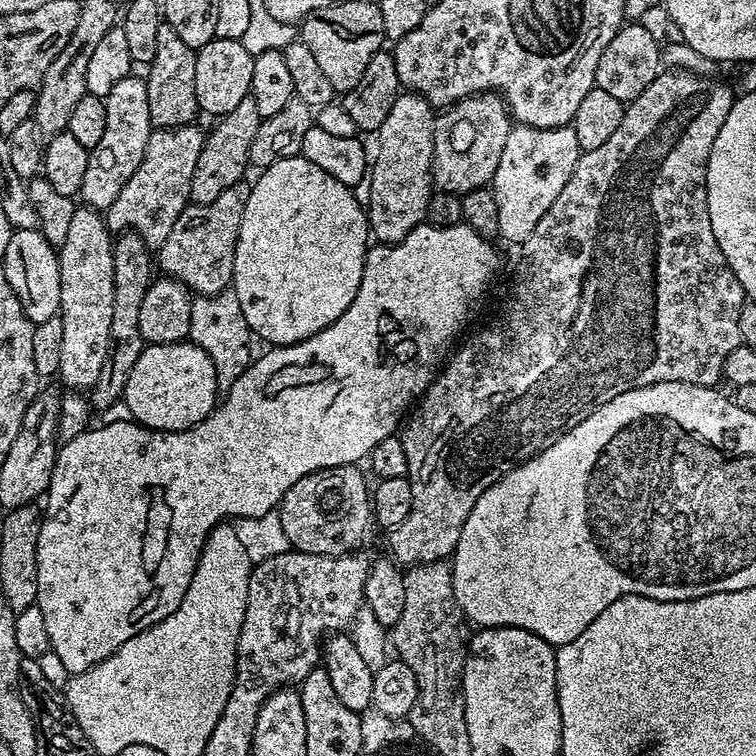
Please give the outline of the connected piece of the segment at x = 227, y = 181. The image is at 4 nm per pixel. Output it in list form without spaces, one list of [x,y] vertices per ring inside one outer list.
[[[248,95],[238,102],[230,114],[219,117],[216,124],[204,138],[204,149],[198,154],[198,166],[194,166],[194,178],[190,178],[191,203],[205,204],[214,202],[218,194],[230,190],[230,186],[241,183],[245,179],[244,171],[249,171],[250,142],[254,142],[254,134],[258,134],[258,126],[262,117],[258,114],[258,106],[254,106],[254,98]]]

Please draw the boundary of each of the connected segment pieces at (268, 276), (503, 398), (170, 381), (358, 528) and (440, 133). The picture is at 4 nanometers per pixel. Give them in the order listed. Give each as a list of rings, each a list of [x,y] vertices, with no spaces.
[[[298,155],[290,158],[282,158],[274,162],[270,167],[263,169],[256,181],[251,181],[250,198],[246,198],[246,210],[242,213],[242,226],[238,230],[238,242],[234,250],[234,270],[232,271],[232,282],[230,288],[236,292],[238,303],[242,308],[242,314],[248,323],[251,331],[261,336],[272,346],[281,344],[297,344],[330,326],[341,316],[354,302],[358,294],[358,286],[362,282],[364,273],[364,259],[368,256],[370,247],[370,231],[368,224],[368,214],[366,208],[359,204],[355,198],[353,189],[349,185],[338,182],[338,178],[330,178],[322,166],[314,166],[306,157]]]
[[[696,70],[661,71],[654,82],[650,82],[650,86],[646,86],[646,90],[642,90],[642,94],[638,94],[638,98],[625,107],[622,123],[618,130],[614,130],[614,135],[603,146],[598,146],[598,150],[581,152],[574,166],[574,174],[570,174],[570,182],[562,186],[562,194],[554,198],[554,206],[542,214],[542,222],[534,226],[534,234],[530,234],[530,238],[526,238],[519,249],[520,265],[516,268],[512,293],[500,317],[489,328],[474,333],[464,345],[461,343],[449,355],[432,385],[407,417],[402,428],[402,439],[406,446],[407,478],[414,502],[410,502],[410,514],[406,522],[387,533],[388,544],[393,552],[391,555],[397,564],[415,566],[447,561],[458,546],[458,538],[462,538],[462,525],[466,518],[470,518],[470,510],[474,510],[474,502],[478,502],[482,493],[517,464],[538,456],[543,448],[550,447],[564,432],[578,426],[582,418],[590,418],[590,414],[594,414],[598,406],[610,402],[610,398],[618,398],[618,394],[626,394],[626,390],[658,382],[686,382],[703,388],[721,383],[726,358],[730,358],[731,352],[742,344],[738,318],[744,309],[746,297],[742,282],[738,282],[734,270],[730,270],[726,254],[722,254],[718,238],[714,238],[714,226],[710,226],[710,210],[706,202],[706,166],[714,138],[718,138],[718,130],[722,130],[722,122],[726,122],[726,114],[730,114],[732,109],[734,92],[722,81],[707,80],[698,73]]]
[[[191,342],[178,344],[150,344],[144,347],[130,378],[126,378],[123,407],[128,407],[127,415],[143,428],[153,428],[156,432],[181,432],[192,428],[210,415],[218,403],[218,389],[215,368],[206,350]]]
[[[343,464],[342,466],[334,466],[333,468],[323,468],[322,470],[318,470],[314,474],[306,474],[306,478],[298,478],[298,482],[294,482],[294,486],[290,486],[290,490],[286,490],[286,494],[282,497],[282,499],[280,499],[280,507],[278,511],[279,511],[280,517],[282,518],[282,530],[286,530],[286,538],[288,539],[288,543],[289,545],[291,545],[293,549],[295,549],[295,551],[305,552],[306,554],[318,554],[319,556],[346,556],[346,555],[355,553],[357,549],[359,549],[356,547],[358,547],[359,544],[363,542],[364,535],[366,535],[368,532],[368,524],[370,528],[370,521],[373,519],[372,502],[370,499],[370,484],[367,484],[367,482],[364,481],[364,476],[362,473],[359,472],[360,470],[361,469],[357,467],[357,465],[355,464]]]
[[[479,92],[476,96],[467,96],[452,107],[439,113],[438,123],[433,134],[432,183],[441,192],[465,194],[491,185],[498,170],[498,161],[502,159],[502,150],[506,150],[506,138],[510,138],[514,121],[504,103],[504,97],[495,92]]]

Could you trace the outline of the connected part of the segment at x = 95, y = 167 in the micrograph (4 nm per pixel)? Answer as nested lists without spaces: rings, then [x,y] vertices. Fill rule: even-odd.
[[[130,74],[126,78],[122,78],[122,82],[115,84],[114,90],[110,90],[110,94],[103,97],[103,101],[106,106],[106,131],[102,133],[98,146],[94,146],[89,151],[86,175],[82,177],[82,186],[78,193],[79,199],[87,207],[97,210],[107,210],[114,202],[114,198],[118,198],[118,194],[122,194],[122,186],[126,186],[126,182],[130,182],[130,174],[134,174],[134,170],[138,170],[138,162],[142,162],[142,158],[146,154],[146,142],[152,137],[154,131],[150,122],[147,79],[140,77],[139,80],[136,74]]]

